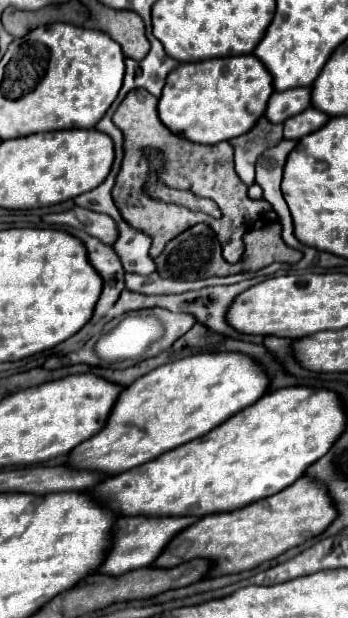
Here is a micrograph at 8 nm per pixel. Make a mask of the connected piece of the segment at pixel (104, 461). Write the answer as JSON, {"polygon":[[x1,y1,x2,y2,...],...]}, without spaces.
{"polygon":[[234,351,198,353,166,363,120,393,106,427,78,445,70,453,68,465,108,475,124,473,212,431,268,393,270,383,272,379,262,363]]}

